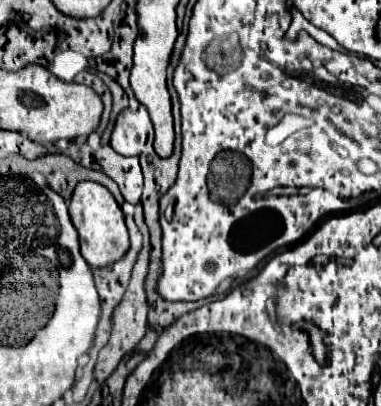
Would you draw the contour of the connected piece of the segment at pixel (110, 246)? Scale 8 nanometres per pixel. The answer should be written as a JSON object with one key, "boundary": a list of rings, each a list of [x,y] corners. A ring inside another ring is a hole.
{"boundary":[[[79,182],[69,200],[69,214],[73,226],[79,232],[81,254],[91,268],[109,266],[117,262],[125,254],[125,250],[129,250],[129,234],[123,220],[123,212],[115,198],[109,194],[109,190],[105,190],[105,186],[97,182]]]}

